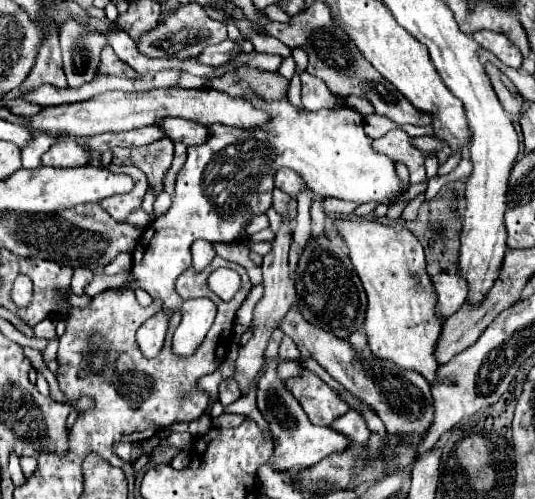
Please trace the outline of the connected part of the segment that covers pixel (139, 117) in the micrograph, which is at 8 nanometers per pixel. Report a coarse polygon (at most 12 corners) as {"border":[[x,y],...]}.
{"border":[[108,91],[26,119],[52,137],[164,121],[256,129],[270,121],[222,91]]}

